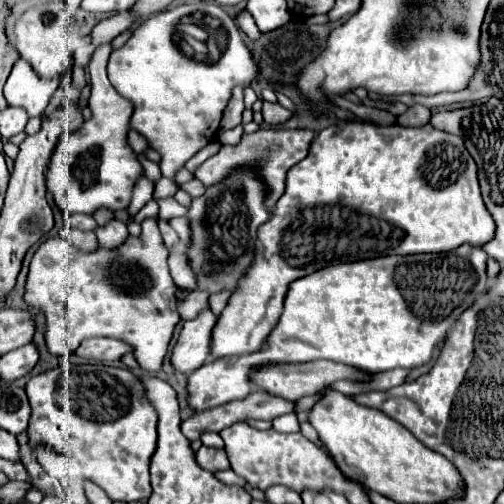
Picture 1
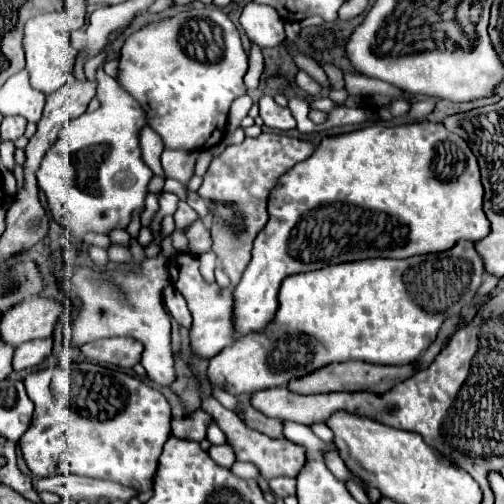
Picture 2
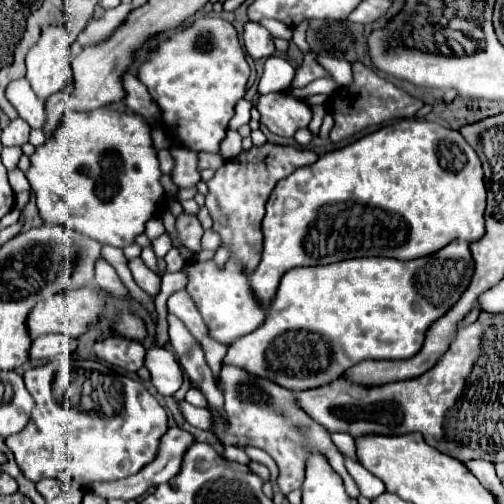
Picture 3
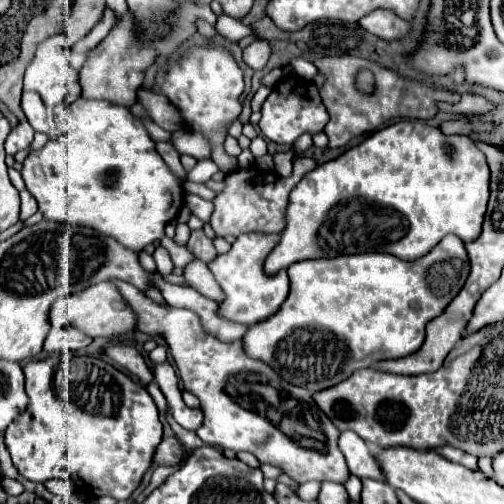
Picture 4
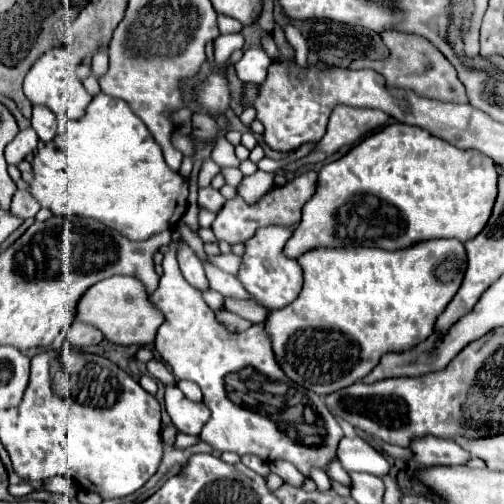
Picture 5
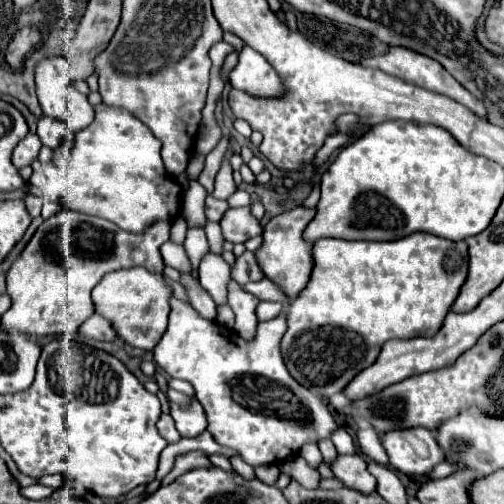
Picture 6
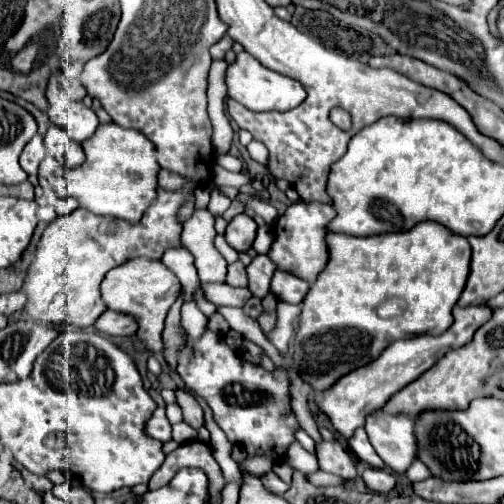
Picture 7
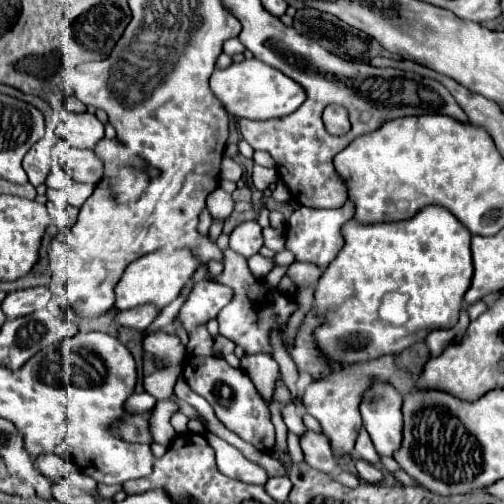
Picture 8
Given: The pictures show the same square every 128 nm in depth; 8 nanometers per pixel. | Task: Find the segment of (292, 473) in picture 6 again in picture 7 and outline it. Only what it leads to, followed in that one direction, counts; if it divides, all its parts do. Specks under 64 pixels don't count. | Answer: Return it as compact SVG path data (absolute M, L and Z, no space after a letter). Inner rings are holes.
M318 470L314 474L306 474L306 480L314 486L338 486L338 484L342 484L340 476L332 476L332 474L326 474L322 470Z

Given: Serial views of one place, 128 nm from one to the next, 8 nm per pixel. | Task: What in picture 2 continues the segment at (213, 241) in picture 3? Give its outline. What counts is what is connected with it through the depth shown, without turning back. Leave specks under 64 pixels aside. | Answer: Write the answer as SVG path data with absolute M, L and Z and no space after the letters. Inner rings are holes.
M198 218L194 220L188 230L184 230L184 234L188 236L188 250L192 254L202 254L208 252L212 246L212 238L210 238L210 230L204 226L204 222Z

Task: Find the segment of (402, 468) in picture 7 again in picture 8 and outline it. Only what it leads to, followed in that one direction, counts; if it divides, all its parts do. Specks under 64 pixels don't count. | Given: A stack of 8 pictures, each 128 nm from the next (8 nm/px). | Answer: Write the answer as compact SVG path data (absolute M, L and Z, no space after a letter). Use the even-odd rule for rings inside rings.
M374 384L360 404L364 428L382 456L394 456L402 444L402 396L388 384Z

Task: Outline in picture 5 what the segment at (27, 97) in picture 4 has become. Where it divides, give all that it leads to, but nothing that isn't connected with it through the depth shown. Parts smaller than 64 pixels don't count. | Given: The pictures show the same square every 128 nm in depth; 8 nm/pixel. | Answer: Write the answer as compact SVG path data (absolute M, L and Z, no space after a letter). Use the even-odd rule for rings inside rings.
M34 104L32 108L32 128L36 130L36 134L40 136L42 142L48 142L56 136L56 116L52 116L52 112L48 112L48 108L42 108L38 104Z

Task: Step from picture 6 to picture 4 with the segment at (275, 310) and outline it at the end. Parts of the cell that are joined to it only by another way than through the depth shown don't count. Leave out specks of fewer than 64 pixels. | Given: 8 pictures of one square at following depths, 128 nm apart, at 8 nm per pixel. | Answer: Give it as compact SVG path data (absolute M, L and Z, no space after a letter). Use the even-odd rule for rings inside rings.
M194 258L194 260L184 268L182 278L184 278L186 286L192 286L194 290L198 290L200 294L204 294L206 298L212 298L212 300L222 300L222 298L224 298L220 286L216 284L214 276L210 274L208 266L206 266L202 260L198 260L198 258Z

